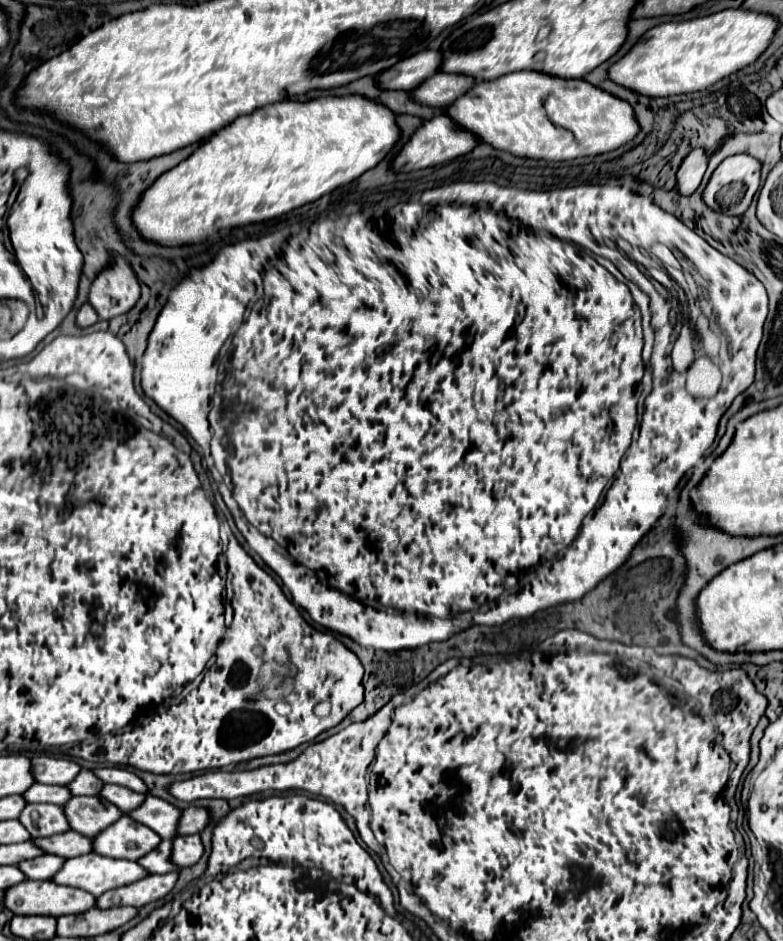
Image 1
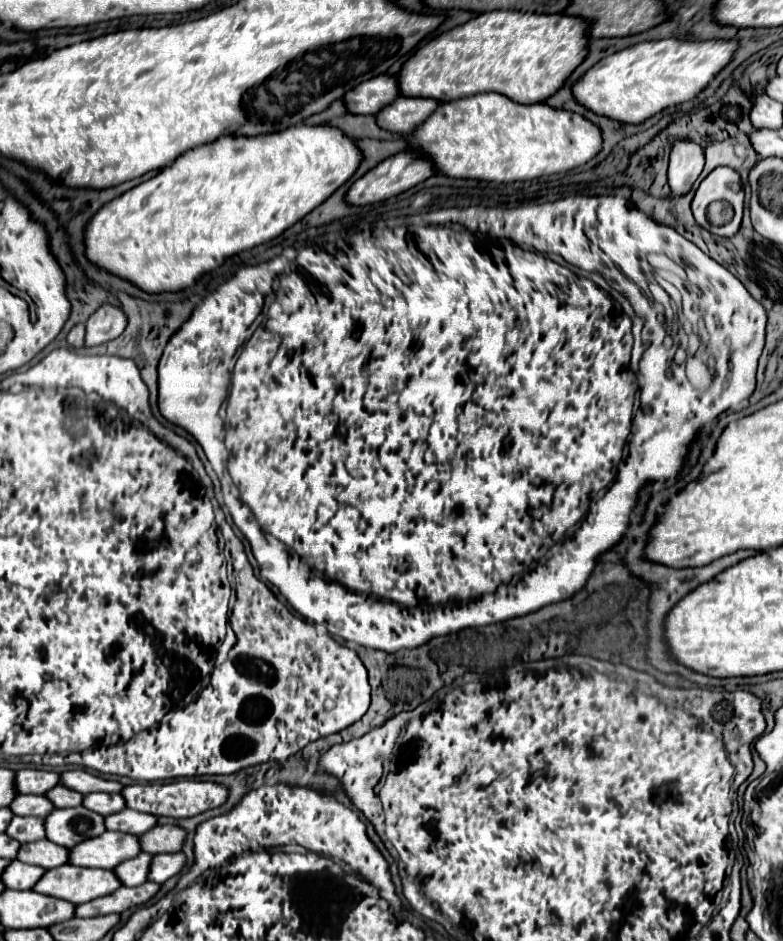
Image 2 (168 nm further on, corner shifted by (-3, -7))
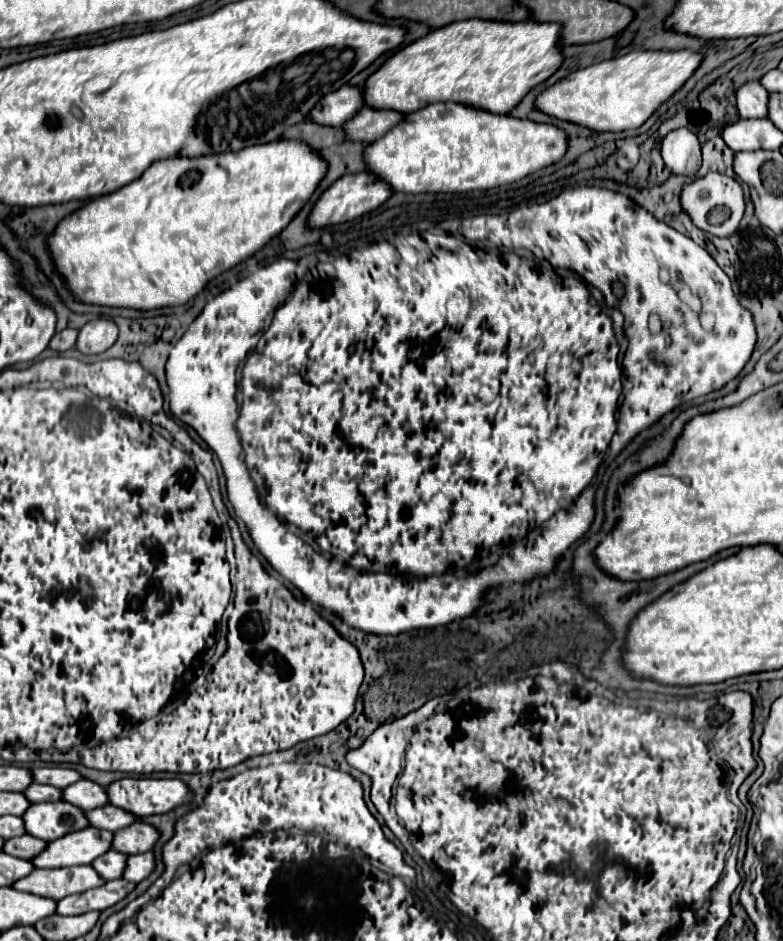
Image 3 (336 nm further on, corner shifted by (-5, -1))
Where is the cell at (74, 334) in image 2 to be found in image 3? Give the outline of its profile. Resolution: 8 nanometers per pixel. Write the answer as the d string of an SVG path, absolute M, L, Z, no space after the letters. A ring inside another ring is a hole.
M64 329L64 331L60 331L60 333L56 333L52 337L50 347L54 351L60 351L62 353L62 351L66 351L66 349L70 349L70 347L76 345L76 337L78 337L78 331L76 329Z

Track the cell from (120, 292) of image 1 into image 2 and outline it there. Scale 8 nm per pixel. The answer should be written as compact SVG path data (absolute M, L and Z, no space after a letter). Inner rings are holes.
M102 305L88 321L86 321L86 347L102 345L116 339L126 327L126 315L122 309L112 305Z

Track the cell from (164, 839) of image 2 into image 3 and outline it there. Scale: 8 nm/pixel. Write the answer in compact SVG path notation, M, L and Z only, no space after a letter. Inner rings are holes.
M136 821L114 835L114 847L122 853L136 855L136 853L152 851L158 839L160 839L160 831L154 825Z

